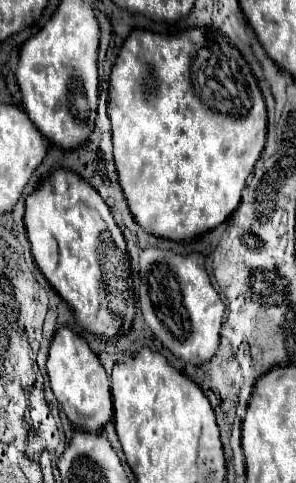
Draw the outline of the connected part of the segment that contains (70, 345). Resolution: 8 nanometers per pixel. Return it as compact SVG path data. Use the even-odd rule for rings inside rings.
M60 327L50 343L48 355L48 379L50 387L62 405L70 423L84 431L100 431L112 417L112 393L110 379L84 337L76 335L70 327Z

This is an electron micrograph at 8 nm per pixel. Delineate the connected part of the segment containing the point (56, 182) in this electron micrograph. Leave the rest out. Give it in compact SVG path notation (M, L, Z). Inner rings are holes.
M56 167L56 171L52 171L50 177L44 179L32 195L28 195L24 223L36 265L40 267L48 283L60 293L60 297L70 307L74 307L76 321L86 331L104 337L118 337L126 333L134 321L134 289L128 267L126 243L118 225L112 219L108 205L98 195L98 191L90 183L84 183L84 179L80 179L78 175L64 171L64 167Z

